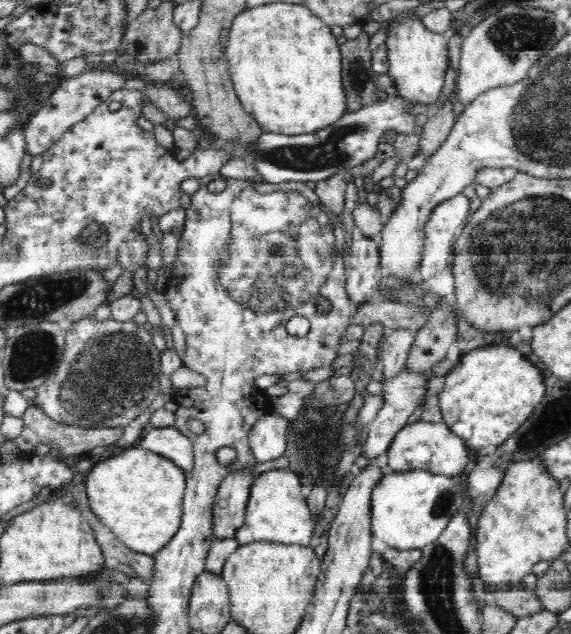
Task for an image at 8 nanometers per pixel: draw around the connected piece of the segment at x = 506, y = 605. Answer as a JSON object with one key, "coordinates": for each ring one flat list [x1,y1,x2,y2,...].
{"coordinates":[[508,586,507,589,495,592,494,603,516,617,538,614,544,610,538,596,525,587]]}

